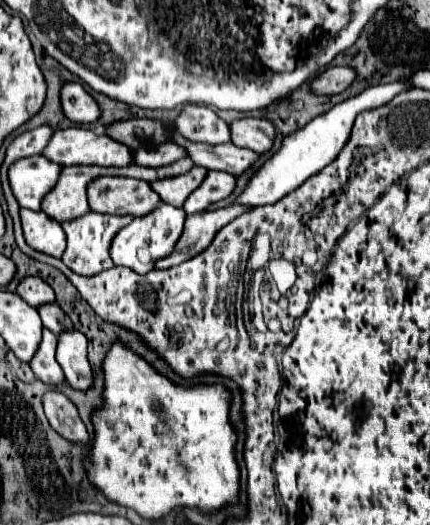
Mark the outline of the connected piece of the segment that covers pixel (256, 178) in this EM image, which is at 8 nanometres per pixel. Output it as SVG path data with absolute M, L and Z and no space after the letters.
M392 82L392 84L386 84L386 86L370 86L362 94L356 94L356 96L336 104L328 112L316 116L304 128L288 134L282 140L280 150L270 160L266 160L264 166L260 166L252 174L252 178L246 184L246 188L238 196L236 204L244 204L244 206L252 206L252 208L264 206L264 204L274 204L280 198L284 198L288 192L296 190L300 184L304 184L310 176L320 172L326 164L330 164L338 156L338 152L348 142L354 118L362 110L372 110L372 108L384 106L386 102L390 102L390 98L394 98L396 94L400 94L400 92L408 90L408 88L410 88L410 84L404 84L404 82Z

